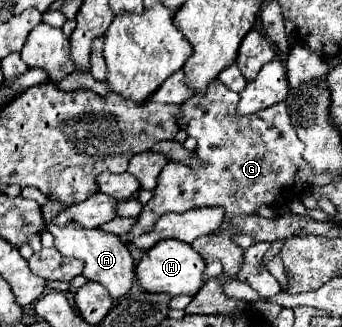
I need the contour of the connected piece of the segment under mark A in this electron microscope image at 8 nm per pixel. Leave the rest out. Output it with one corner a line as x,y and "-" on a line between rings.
48,200
48,204
42,208
42,214
48,222
48,232
54,236
54,246
58,252
62,252
64,256
72,256
84,262
84,270
86,270
86,278
92,282
102,284
104,288
108,288
112,300
120,300
126,294
130,294
132,284
134,284
134,260
126,248
126,244
120,242
120,238
116,234
108,234
102,232
98,228
82,228
78,224
70,224
70,226
54,226
52,218
58,216
64,208
68,208
66,204

